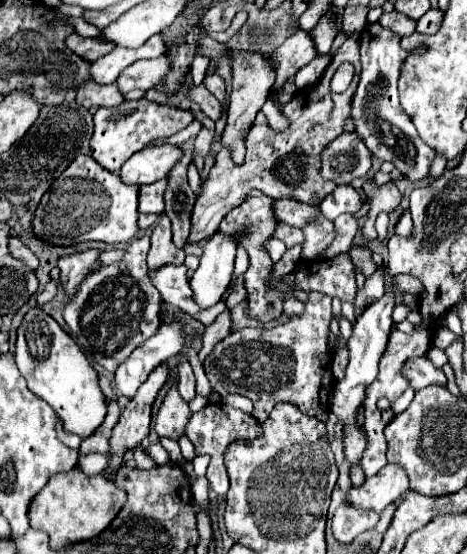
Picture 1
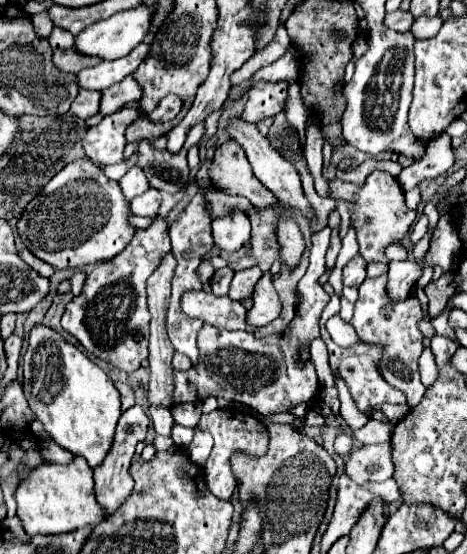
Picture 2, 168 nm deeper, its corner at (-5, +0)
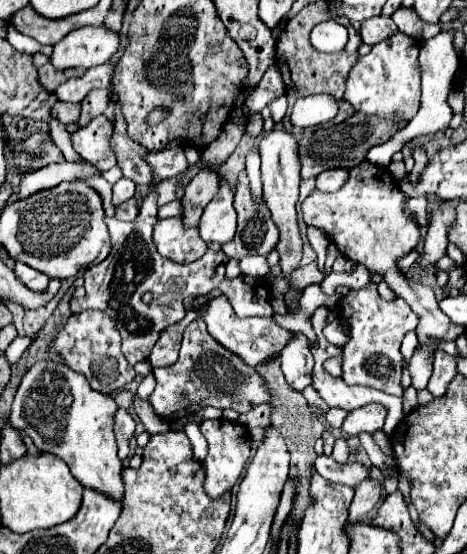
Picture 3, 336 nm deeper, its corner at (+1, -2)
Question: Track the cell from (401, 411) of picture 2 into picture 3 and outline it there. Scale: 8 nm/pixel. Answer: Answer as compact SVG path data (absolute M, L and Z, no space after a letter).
M378 403L364 405L346 415L346 419L342 423L342 431L348 435L358 435L360 431L372 433L376 429L382 429L384 419L386 419L386 409L382 405L378 405Z

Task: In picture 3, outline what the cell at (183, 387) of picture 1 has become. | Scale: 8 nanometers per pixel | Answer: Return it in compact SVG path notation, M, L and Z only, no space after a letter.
M188 311L186 317L174 325L170 325L168 329L164 329L160 333L160 339L156 341L148 361L152 367L170 367L178 361L178 349L180 349L180 341L182 341L182 331L186 329L188 323L192 323L194 319L198 319L198 315L194 315L194 311Z

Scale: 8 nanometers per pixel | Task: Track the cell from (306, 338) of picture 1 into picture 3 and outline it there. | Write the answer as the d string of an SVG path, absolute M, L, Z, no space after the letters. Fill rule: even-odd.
M196 319L186 327L178 361L170 367L158 367L152 373L156 377L156 389L148 401L152 403L154 411L166 421L192 415L206 405L224 405L222 409L230 407L238 413L248 413L256 405L270 401L270 391L260 373L256 369L248 369L244 361L222 349L222 345L210 337L202 319ZM220 399L228 399L228 403Z

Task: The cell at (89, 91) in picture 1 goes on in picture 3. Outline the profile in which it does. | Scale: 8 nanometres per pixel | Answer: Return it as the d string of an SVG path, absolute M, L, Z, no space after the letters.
M56 103L54 107L52 107L52 115L60 121L60 123L64 123L64 125L68 125L68 123L76 123L78 121L78 113L80 113L80 103L78 105L74 105L74 103Z

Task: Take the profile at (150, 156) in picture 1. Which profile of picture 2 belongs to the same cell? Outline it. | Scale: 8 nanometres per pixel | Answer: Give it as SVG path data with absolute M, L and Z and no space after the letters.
M130 167L128 173L118 181L122 195L126 201L132 201L134 197L142 195L144 191L148 191L148 179L144 175L144 171L140 171L140 167Z

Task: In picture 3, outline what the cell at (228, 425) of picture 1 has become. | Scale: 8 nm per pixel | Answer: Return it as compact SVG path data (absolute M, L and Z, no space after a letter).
M206 419L200 423L200 431L208 441L208 457L204 459L204 469L206 469L204 489L210 499L218 499L226 491L230 491L232 485L242 475L242 471L252 455L252 439L244 425L232 423L226 419Z

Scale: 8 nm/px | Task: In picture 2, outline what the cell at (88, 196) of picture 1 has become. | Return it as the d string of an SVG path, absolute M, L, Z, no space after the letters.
M78 159L52 177L44 189L26 205L16 227L26 245L38 259L56 269L80 269L116 257L132 239L134 227L128 225L130 207L122 197L120 185L110 181L90 159Z

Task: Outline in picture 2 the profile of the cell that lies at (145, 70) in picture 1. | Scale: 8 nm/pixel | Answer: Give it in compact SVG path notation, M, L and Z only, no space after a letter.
M132 75L108 89L102 91L102 99L100 99L100 115L106 117L114 111L118 111L122 105L134 103L140 99L140 85L136 83L136 79L132 79Z

